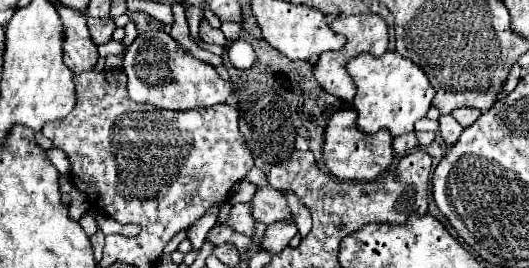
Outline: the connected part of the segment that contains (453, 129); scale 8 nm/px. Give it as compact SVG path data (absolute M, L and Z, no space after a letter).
M452 114L440 116L438 122L440 122L440 136L442 136L442 140L444 140L448 146L456 144L456 140L458 140L458 136L462 134L464 128L458 126L458 122L452 118Z

